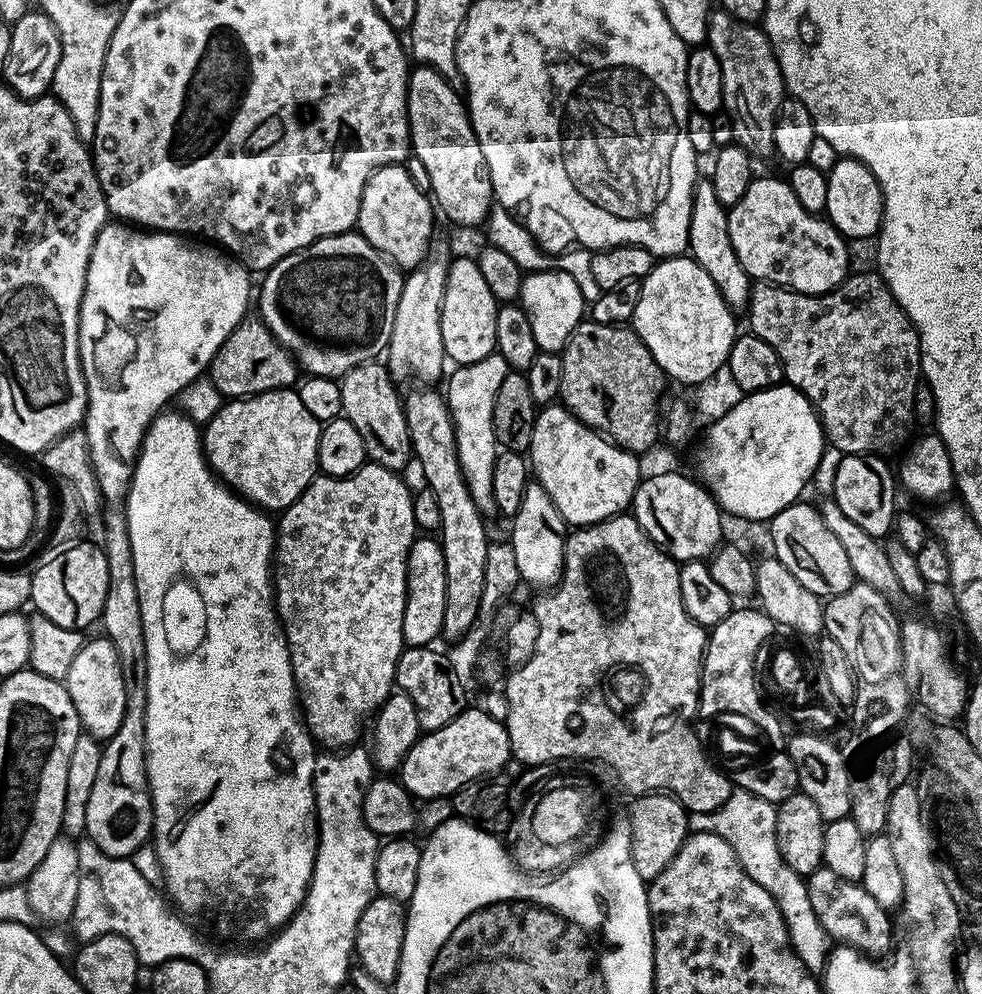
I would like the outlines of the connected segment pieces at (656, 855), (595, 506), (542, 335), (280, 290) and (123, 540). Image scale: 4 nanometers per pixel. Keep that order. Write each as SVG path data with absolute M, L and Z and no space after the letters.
M650 792L635 797L631 801L628 821L632 831L632 857L634 858L634 870L646 882L651 882L670 866L674 854L684 845L684 841L690 835L687 808L676 799L675 796L666 792Z
M553 402L537 411L530 449L530 472L535 483L540 484L542 490L546 490L546 494L550 494L550 502L554 502L565 525L597 524L611 516L621 515L631 505L636 488L642 479L640 464L636 460L639 460L637 453L619 448L608 437L587 428L573 412L559 403Z
M555 266L527 273L520 287L518 303L526 310L526 318L530 318L534 342L538 342L542 352L563 353L570 334L586 316L586 301L582 290L578 290L578 282Z
M353 230L343 232L342 234L334 234L333 236L323 236L320 240L315 240L310 246L306 246L302 250L298 250L294 254L290 254L286 258L282 258L273 268L267 269L263 273L264 285L260 288L260 312L259 319L264 321L265 326L274 334L274 338L278 343L296 361L301 369L306 370L305 373L311 376L326 376L339 378L344 376L354 366L359 364L367 364L375 361L376 356L387 349L390 342L390 334L394 330L394 314L398 310L398 298L402 294L402 286L404 285L404 276L401 269L397 268L387 256L383 256L374 246L370 246L370 242L366 242L366 238L361 236L359 231Z
M109 222L98 234L94 242L94 250L90 254L90 266L86 270L86 286L84 297L80 306L80 325L78 326L78 354L82 374L88 391L88 409L84 415L82 431L86 434L86 442L90 446L90 462L94 466L94 474L98 478L100 493L107 505L102 512L104 520L104 540L102 547L106 554L106 570L108 571L108 585L106 586L106 602L99 618L99 623L104 624L103 635L114 646L118 654L118 666L122 666L122 686L126 686L126 714L122 714L122 726L103 745L102 763L98 765L98 775L94 781L94 790L90 790L90 802L86 802L86 832L87 835L99 846L107 856L119 856L121 858L131 857L131 852L136 852L144 843L149 843L152 836L152 793L148 790L148 771L144 761L144 739L146 738L146 638L142 630L142 610L138 602L138 582L134 578L134 554L130 546L130 536L124 517L124 497L128 494L128 484L132 481L132 466L136 463L136 457L140 454L140 444L148 432L148 425L156 415L159 415L168 404L179 397L180 392L190 382L205 375L209 371L214 354L226 342L226 338L240 321L245 319L248 308L248 276L249 269L245 268L239 260L231 255L225 254L219 247L209 246L204 242L193 242L180 234L162 232L159 230L141 230L136 226L129 226L124 222Z

